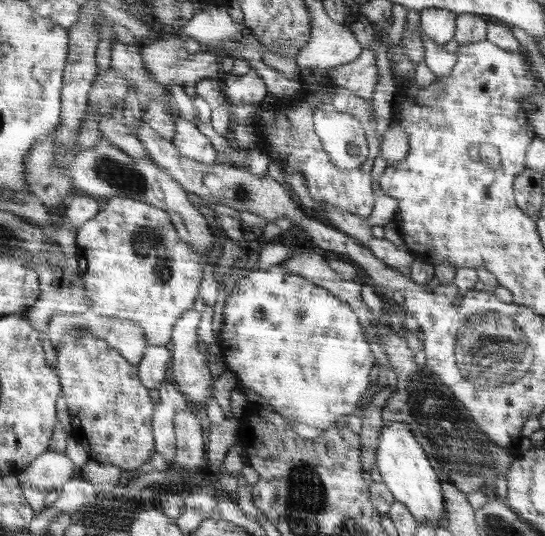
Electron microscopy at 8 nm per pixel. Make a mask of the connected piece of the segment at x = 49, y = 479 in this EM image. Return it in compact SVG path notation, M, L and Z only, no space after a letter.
M49 450L19 474L19 480L30 482L39 491L48 492L80 476L77 469L67 454Z

